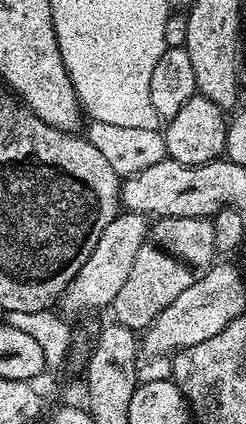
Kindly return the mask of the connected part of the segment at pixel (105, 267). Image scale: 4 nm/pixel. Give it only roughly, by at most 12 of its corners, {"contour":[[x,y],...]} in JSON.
{"contour":[[120,211],[63,291],[71,317],[110,309],[148,217]]}

